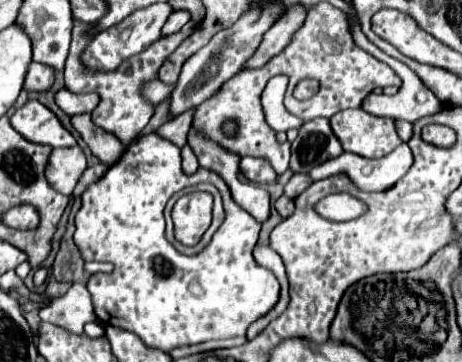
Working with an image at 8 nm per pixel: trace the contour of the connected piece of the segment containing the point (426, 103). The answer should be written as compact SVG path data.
M353 25L351 33L353 33L355 43L357 43L361 49L365 49L367 53L371 53L371 55L377 57L379 61L387 63L387 65L389 65L389 67L391 67L391 69L403 79L403 85L399 87L399 93L393 95L393 97L387 97L387 95L367 95L367 99L363 101L363 109L365 109L365 111L375 113L375 115L387 115L387 117L402 119L414 123L416 120L425 117L425 115L433 115L433 113L439 113L439 111L443 109L442 103L437 101L437 97L435 97L435 95L433 95L433 93L421 83L421 79L419 79L419 77L417 77L417 75L415 75L405 63L401 63L401 61L389 57L387 53L383 53L381 49L377 49L377 45L373 45L373 43L361 33L361 27L359 27L359 25Z

